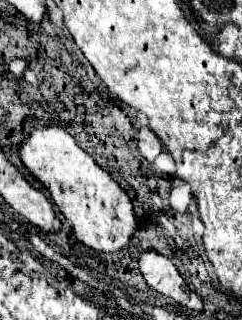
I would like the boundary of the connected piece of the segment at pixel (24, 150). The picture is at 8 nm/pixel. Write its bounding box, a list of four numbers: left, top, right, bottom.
[20,126,138,252]

